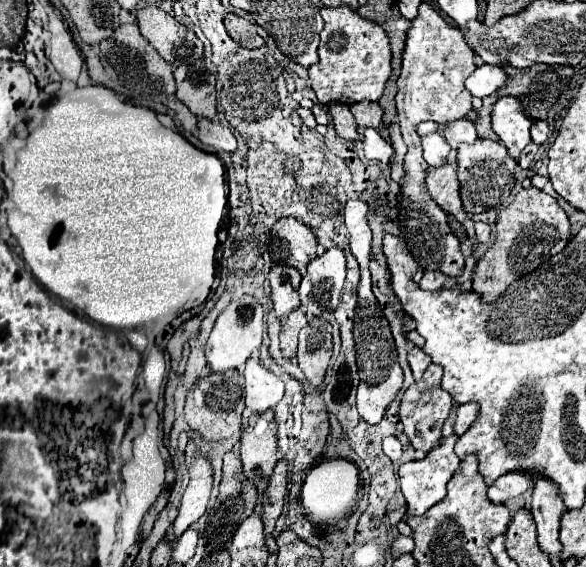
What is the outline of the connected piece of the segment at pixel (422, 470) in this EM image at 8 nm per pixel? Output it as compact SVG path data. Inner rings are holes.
M451 435L443 441L443 445L435 447L425 459L421 461L409 461L409 463L403 463L399 467L399 479L401 479L401 493L407 501L407 513L405 517L401 519L397 527L401 535L406 537L413 537L412 529L407 525L407 517L411 515L419 515L419 513L425 513L429 507L433 507L435 503L439 503L443 497L445 497L445 487L449 483L449 479L455 475L457 467L459 467L459 459L455 457L455 441L457 437Z

